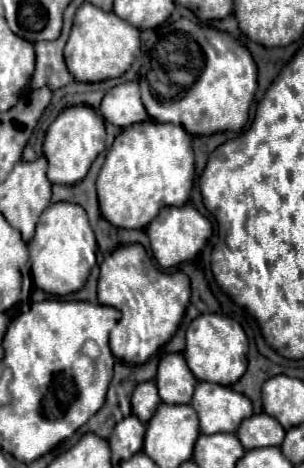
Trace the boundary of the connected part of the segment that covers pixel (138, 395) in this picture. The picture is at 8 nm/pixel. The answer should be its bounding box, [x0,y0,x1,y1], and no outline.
[131,381,161,423]

